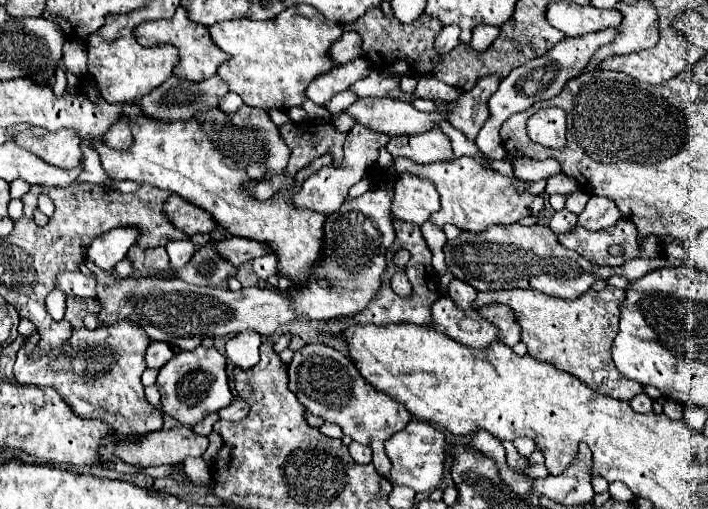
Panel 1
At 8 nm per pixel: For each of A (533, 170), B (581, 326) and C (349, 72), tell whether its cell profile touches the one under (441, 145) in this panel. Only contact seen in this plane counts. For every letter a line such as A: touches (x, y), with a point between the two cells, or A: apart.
A: apart
B: apart
C: apart

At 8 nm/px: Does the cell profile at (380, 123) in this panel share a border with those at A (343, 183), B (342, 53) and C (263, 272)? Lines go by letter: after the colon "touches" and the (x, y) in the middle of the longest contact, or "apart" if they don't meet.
A: touches (373, 130)
B: apart
C: apart

